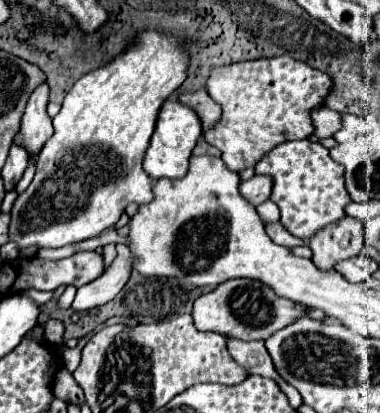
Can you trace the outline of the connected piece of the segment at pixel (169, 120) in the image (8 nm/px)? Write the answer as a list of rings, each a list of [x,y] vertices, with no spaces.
[[[167,100],[163,104],[161,112],[159,112],[157,128],[155,128],[155,132],[151,136],[151,142],[149,142],[149,148],[145,152],[145,162],[143,162],[145,172],[153,180],[185,176],[187,166],[189,166],[191,150],[195,148],[201,134],[203,134],[203,126],[201,126],[201,120],[199,120],[197,112],[193,108],[177,102],[177,100]]]

